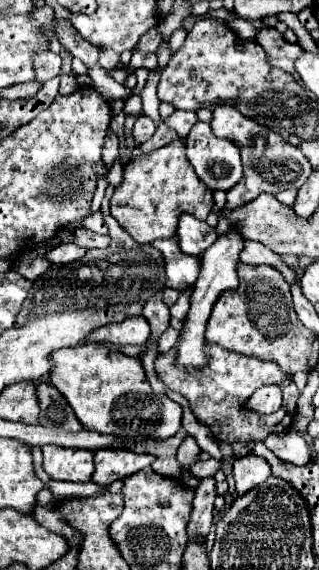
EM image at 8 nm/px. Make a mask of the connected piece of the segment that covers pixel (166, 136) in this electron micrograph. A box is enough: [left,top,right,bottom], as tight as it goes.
[139,123,179,153]

